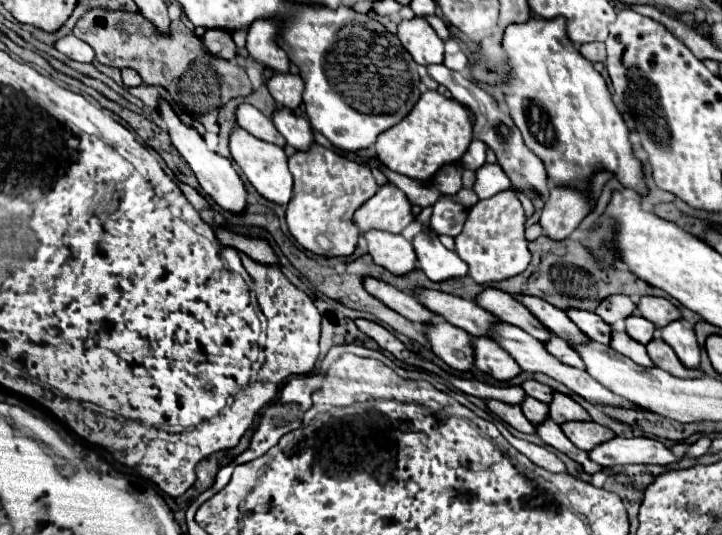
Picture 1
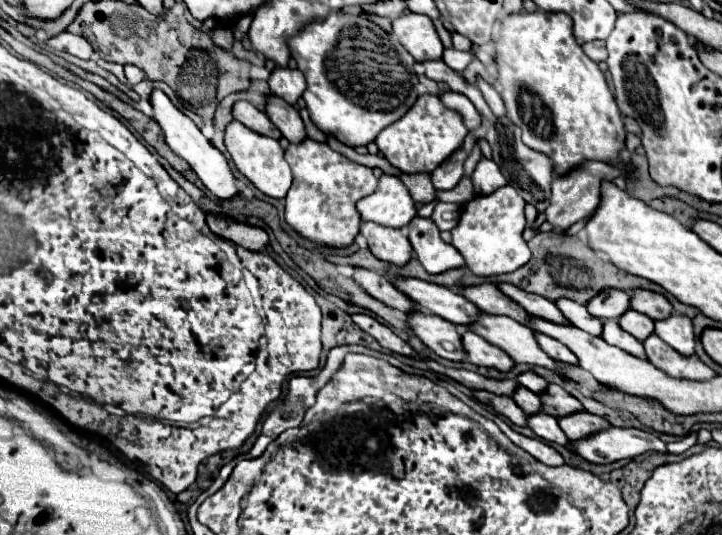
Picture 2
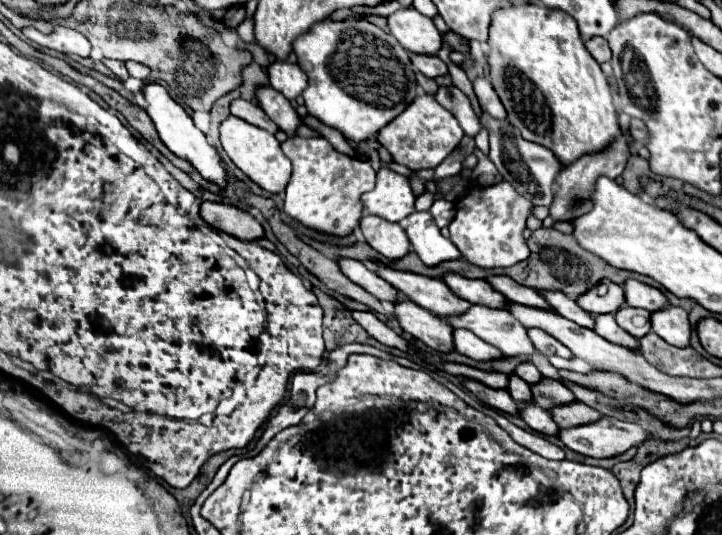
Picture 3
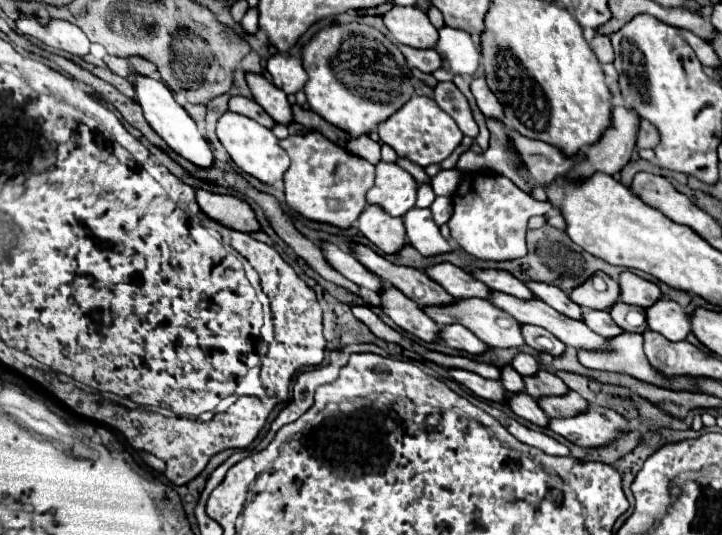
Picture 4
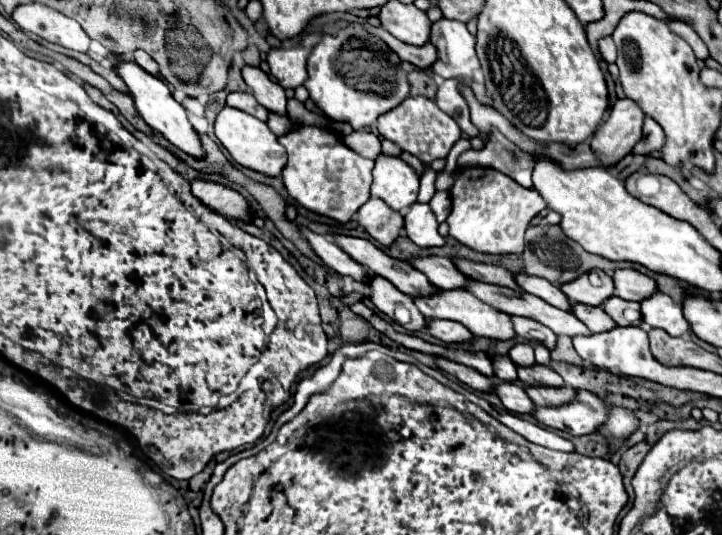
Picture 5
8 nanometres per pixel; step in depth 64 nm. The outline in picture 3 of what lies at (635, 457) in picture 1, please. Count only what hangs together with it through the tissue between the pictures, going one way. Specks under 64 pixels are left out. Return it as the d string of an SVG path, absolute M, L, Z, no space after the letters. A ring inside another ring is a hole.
M602 416L602 420L576 428L560 430L562 442L584 456L592 458L612 458L628 452L630 448L640 446L642 442L654 438L650 432L638 424L622 422L616 418Z

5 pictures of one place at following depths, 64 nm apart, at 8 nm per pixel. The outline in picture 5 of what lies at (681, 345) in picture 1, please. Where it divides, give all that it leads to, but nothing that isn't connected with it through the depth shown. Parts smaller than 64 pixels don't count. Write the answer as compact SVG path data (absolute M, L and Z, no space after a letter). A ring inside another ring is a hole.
M656 292L652 298L640 302L642 306L642 320L650 328L660 328L670 336L682 336L690 324L682 314L682 306L676 304L670 296Z

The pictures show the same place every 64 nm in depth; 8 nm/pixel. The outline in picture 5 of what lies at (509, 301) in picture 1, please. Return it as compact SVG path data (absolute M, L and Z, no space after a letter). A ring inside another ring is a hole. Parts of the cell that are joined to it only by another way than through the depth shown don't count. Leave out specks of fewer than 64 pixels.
M430 256L430 258L416 258L412 262L412 266L416 266L416 270L420 270L422 274L428 276L428 280L432 280L434 286L438 288L450 288L450 290L464 290L468 288L468 276L464 276L452 260L448 258L440 258L440 256Z

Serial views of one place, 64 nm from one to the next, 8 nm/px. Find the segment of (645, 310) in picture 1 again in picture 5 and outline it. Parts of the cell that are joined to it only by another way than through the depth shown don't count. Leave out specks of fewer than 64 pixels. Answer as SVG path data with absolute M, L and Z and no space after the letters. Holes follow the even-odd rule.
M632 268L614 272L612 280L616 286L616 296L620 296L622 300L640 302L652 296L652 292L656 292L656 282L650 276L640 274L638 270L632 270Z

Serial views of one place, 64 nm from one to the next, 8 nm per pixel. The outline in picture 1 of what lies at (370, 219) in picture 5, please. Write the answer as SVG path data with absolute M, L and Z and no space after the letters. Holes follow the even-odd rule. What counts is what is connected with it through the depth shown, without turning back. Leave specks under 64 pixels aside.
M370 230L364 234L372 260L396 276L416 270L416 252L402 234Z

